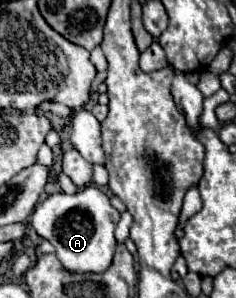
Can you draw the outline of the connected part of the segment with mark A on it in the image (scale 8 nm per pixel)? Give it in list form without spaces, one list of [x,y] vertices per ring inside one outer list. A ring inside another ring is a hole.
[[[88,185],[76,195],[66,195],[66,193],[48,195],[34,209],[30,225],[36,229],[36,233],[42,239],[48,239],[54,245],[56,257],[68,271],[100,273],[108,269],[108,265],[112,263],[112,255],[116,247],[114,227],[118,221],[120,221],[120,213],[110,205],[110,199],[98,187]]]

